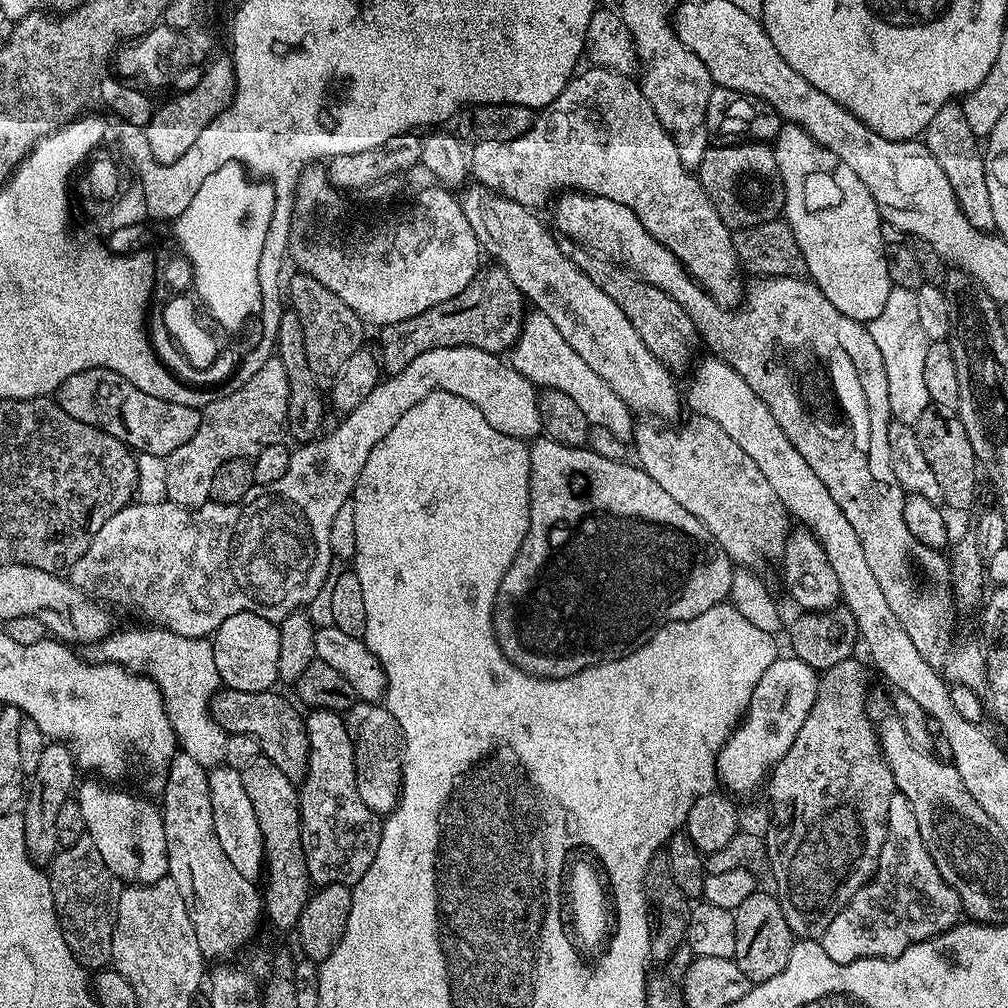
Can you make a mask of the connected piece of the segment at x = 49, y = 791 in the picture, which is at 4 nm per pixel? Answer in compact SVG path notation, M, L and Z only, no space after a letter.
M49 742L46 750L42 750L42 759L39 762L38 770L34 770L34 774L27 781L26 799L22 804L26 850L32 861L38 866L51 865L60 848L58 814L62 810L62 802L69 800L77 784L78 769L76 761L72 758L72 751L67 744Z

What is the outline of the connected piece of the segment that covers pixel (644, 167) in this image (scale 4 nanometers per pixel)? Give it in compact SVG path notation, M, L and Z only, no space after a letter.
M588 66L585 72L584 69L577 71L572 81L562 90L562 94L558 94L558 98L554 98L554 102L550 102L544 108L539 109L538 115L532 121L530 130L526 130L526 134L522 134L522 138L514 138L514 142L482 142L481 144L471 145L470 148L471 179L475 183L486 186L492 189L493 192L510 198L527 208L539 209L539 204L546 203L548 199L549 203L553 197L565 190L586 192L589 196L610 198L610 202L618 202L622 206L626 206L638 217L642 222L642 226L646 230L650 230L650 234L654 238L658 238L658 242L662 242L662 246L666 246L666 250L670 250L674 254L674 258L678 258L678 262L682 262L682 266L692 275L693 280L702 285L707 290L708 295L718 301L721 308L735 309L743 301L746 288L743 283L740 285L742 265L734 250L733 229L722 222L718 210L714 210L714 206L704 192L699 179L693 173L691 176L688 172L691 172L689 165L684 164L682 158L678 158L678 146L674 146L674 142L670 138L670 134L666 134L662 122L658 122L658 114L654 114L654 110L650 106L650 102L645 98L644 91L640 88L639 83L632 76L623 76L610 71L609 68L597 68L595 66Z

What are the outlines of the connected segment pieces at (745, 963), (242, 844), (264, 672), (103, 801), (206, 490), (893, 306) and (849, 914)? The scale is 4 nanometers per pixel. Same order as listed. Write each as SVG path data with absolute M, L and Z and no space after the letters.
M757 890L742 902L742 906L734 909L736 915L737 948L736 965L753 984L774 978L790 962L790 950L794 937L790 926L786 926L786 914L782 914L779 899L771 891Z
M217 766L208 772L214 834L218 838L218 846L222 846L222 854L230 858L230 866L234 866L242 878L256 882L265 871L264 843L262 830L258 830L258 818L254 818L254 805L246 794L246 786L242 786L240 774L241 769L227 766Z
M243 611L226 618L222 626L213 633L211 641L214 646L214 662L225 687L260 693L271 691L276 686L279 681L277 672L281 636L275 621L250 611Z
M96 778L79 781L74 799L82 810L84 831L98 846L106 866L125 885L153 884L168 876L168 851L166 850L166 830L164 813L143 795L135 791L123 792L123 787L109 786Z
M273 354L263 366L250 378L250 382L242 382L238 390L210 402L200 413L198 431L190 442L178 446L166 458L166 497L171 503L189 510L201 508L210 500L210 482L214 482L214 473L222 462L255 458L266 446L273 446L285 439L288 431L288 403L290 402L290 378L286 378L286 366L282 366L280 357Z
M894 286L890 290L890 298L886 298L886 306L882 306L882 314L867 321L866 327L870 338L874 338L874 346L878 346L882 354L892 420L901 420L915 426L918 418L922 418L922 410L930 407L926 378L922 378L922 366L926 363L926 350L930 342L918 319L918 298L915 291Z
M901 792L890 798L888 833L880 851L880 864L871 880L867 880L850 898L850 902L826 926L826 934L818 943L839 964L855 960L890 960L910 946L934 938L958 923L962 916L960 895L938 874L935 862L922 842L914 806Z

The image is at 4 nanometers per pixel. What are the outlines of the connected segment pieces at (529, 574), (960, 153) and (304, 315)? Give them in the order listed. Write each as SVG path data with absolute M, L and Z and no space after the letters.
M536 438L531 441L528 449L528 457L530 458L530 526L526 538L522 542L522 546L518 550L518 554L514 558L514 562L510 562L510 570L506 570L506 574L502 578L502 586L496 595L496 609L491 616L492 625L494 626L494 634L502 654L506 654L506 658L514 666L518 666L524 673L531 676L538 676L545 682L559 682L562 678L578 674L582 670L586 670L595 664L602 664L609 658L615 658L626 652L633 652L635 648L640 648L646 642L650 642L650 638L654 638L654 634L662 626L666 626L670 622L682 622L690 618L698 618L698 614L706 614L712 608L720 608L721 605L729 599L729 592L732 586L732 575L734 573L734 565L732 557L728 555L728 551L717 542L714 534L710 534L710 530L706 530L706 526L698 518L694 518L694 514L690 514L690 510L686 510L683 506L678 506L678 502L674 502L674 498L670 498L670 494L666 494L666 490L662 490L662 486L658 486L658 482L654 482L654 478L650 478L650 474L646 474L644 469L635 463L628 464L624 460L611 460L610 458L602 458L600 454L591 451L587 446L583 448L575 448L574 446L562 446L562 442L554 442L547 438Z
M953 102L944 104L934 118L930 118L930 126L922 134L923 143L927 144L930 154L938 158L938 166L942 166L950 187L958 198L960 209L972 226L985 230L995 229L994 210L990 207L990 190L986 186L986 170L984 154L978 137L970 130L961 105Z
M302 271L286 282L286 290L290 292L291 311L298 314L302 325L302 334L305 335L306 360L313 371L316 380L322 388L332 385L332 380L337 376L339 369L347 358L350 358L357 349L365 343L363 320L354 314L346 302L331 293L322 282L311 278Z

